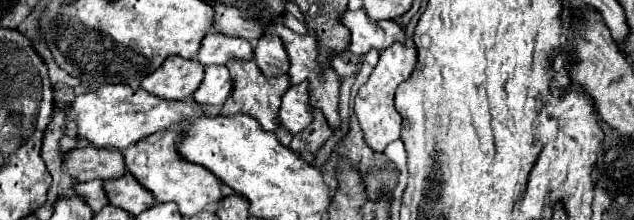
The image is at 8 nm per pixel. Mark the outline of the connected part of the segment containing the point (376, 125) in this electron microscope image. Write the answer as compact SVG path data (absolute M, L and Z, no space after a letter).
M393 43L391 47L387 47L381 57L377 67L373 69L369 81L359 87L359 93L355 97L355 113L357 119L361 123L361 129L365 133L365 141L369 143L371 149L375 151L383 151L391 141L399 139L399 131L401 131L401 115L395 109L393 97L397 87L409 79L409 75L415 71L417 67L417 49L415 47L407 47L405 43Z

